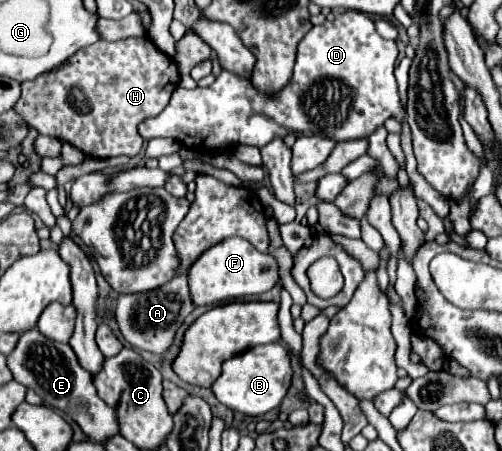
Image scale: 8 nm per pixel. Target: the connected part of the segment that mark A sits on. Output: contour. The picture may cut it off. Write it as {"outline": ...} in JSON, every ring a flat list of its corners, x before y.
{"outline":[[186,270,180,272,178,276,174,276,174,280,170,280,162,288,142,292,142,294,124,294,124,296,118,298,116,320,120,324,120,330,122,330,124,338,134,348,148,350,148,352,154,352,154,354,160,354,160,352,168,350,168,346,174,340,176,330,180,328,184,318,194,310,194,304,192,304,190,294,188,294,186,274,188,274]]}

